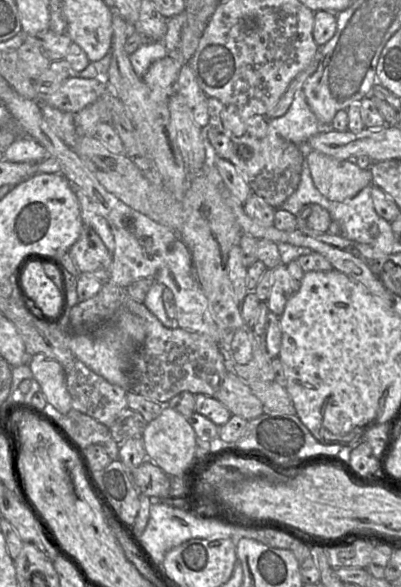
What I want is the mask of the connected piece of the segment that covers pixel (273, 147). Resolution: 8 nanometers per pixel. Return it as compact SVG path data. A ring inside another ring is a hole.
M207 97L207 108L209 121L202 129L205 149L211 146L214 155L233 164L253 193L262 197L273 208L278 209L299 185L306 152L293 142L280 137L269 126L265 116L257 115L248 119L244 134L236 137L222 124L221 102Z

